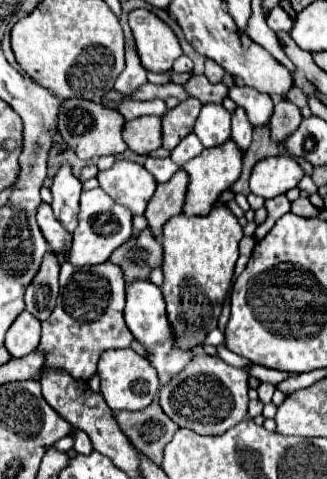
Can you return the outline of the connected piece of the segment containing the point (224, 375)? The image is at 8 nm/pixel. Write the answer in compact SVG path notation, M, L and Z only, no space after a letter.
M197 352L169 384L161 386L159 404L163 412L181 428L195 430L197 434L223 434L247 418L247 380L249 374L245 370L225 364L219 356Z

